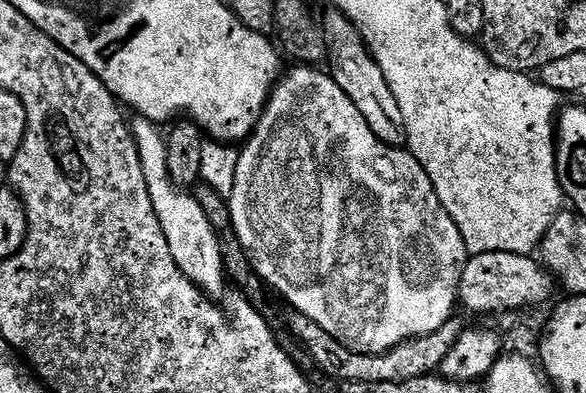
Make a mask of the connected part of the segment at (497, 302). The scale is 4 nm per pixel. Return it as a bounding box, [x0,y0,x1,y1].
[457,253,553,315]

